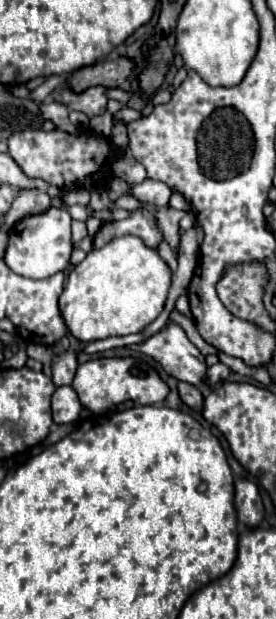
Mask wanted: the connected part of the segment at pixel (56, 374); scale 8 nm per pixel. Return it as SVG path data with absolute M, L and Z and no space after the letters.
M66 350L52 358L52 380L56 386L68 386L74 380L78 368L78 354L74 350Z

